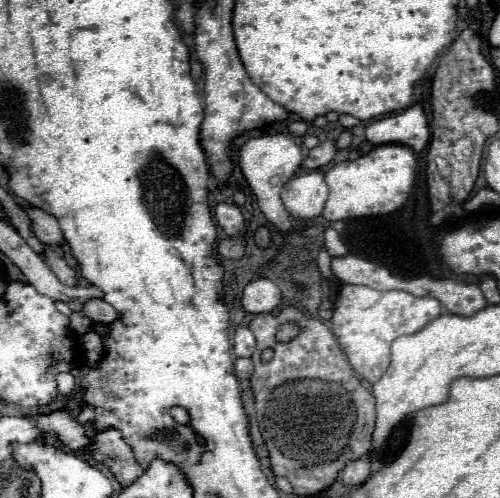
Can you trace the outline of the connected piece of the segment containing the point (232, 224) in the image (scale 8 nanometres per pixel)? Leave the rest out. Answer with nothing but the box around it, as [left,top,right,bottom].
[214,204,244,236]

